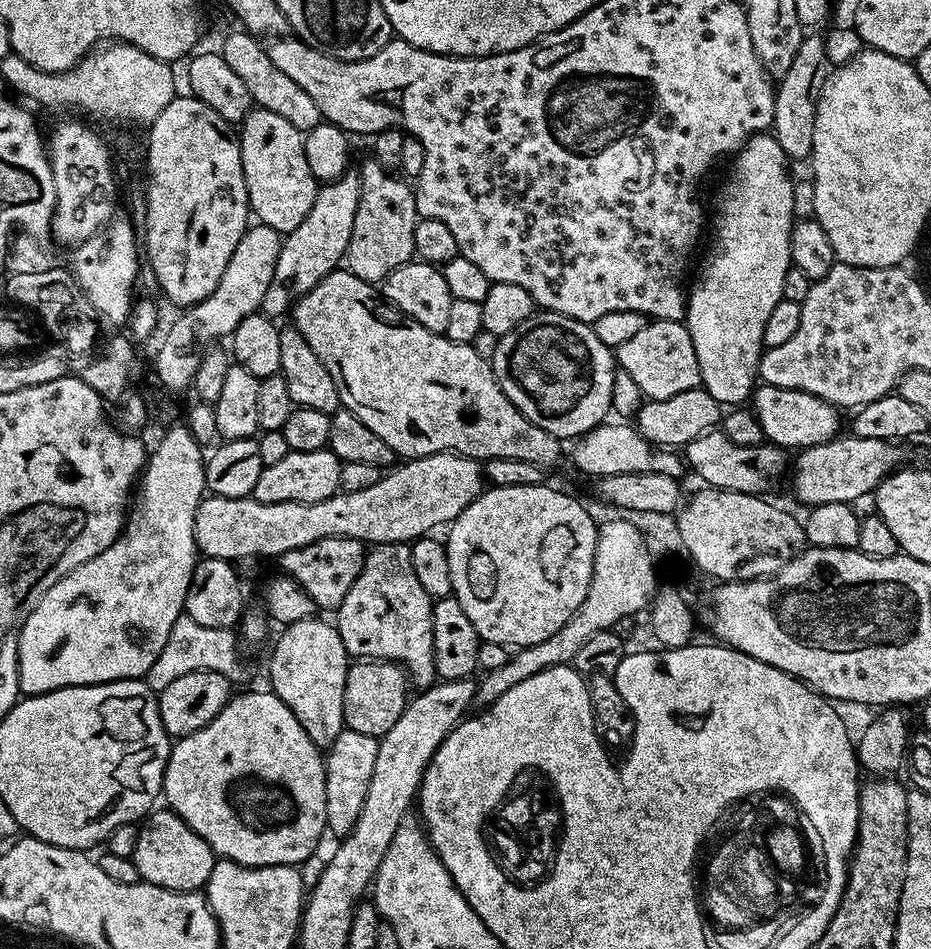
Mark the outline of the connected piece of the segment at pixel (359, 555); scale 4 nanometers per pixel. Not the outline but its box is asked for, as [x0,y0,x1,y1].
[279,538,365,610]

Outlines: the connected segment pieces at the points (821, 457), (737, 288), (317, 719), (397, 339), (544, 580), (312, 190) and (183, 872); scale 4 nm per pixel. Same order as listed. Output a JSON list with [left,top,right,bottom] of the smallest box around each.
[[792,434,901,506],[686,132,793,406],[268,616,350,750],[290,270,561,470],[446,483,598,646],[238,107,318,234],[132,811,216,892]]

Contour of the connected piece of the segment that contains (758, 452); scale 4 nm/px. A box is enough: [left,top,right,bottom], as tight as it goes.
[682,427,789,493]

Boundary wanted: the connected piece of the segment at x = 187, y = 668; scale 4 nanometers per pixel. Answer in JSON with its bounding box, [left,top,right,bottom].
[146,614,252,694]

